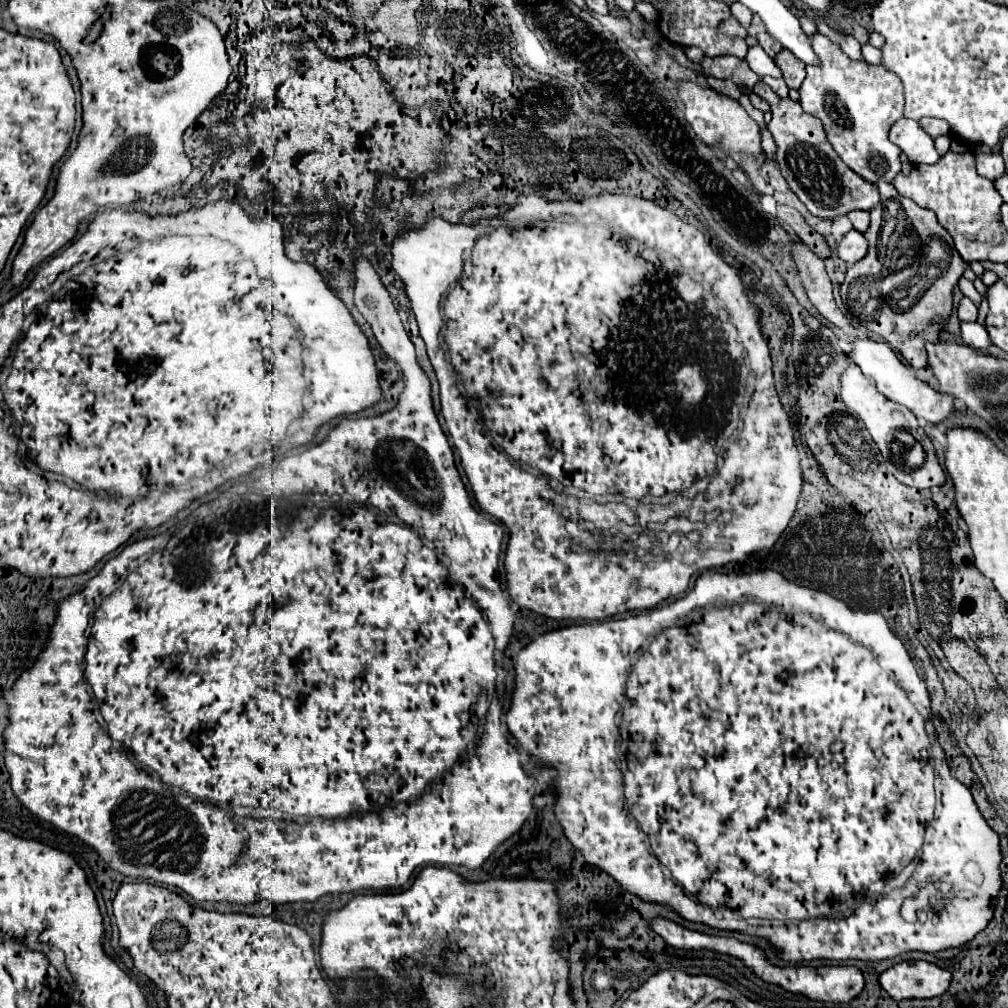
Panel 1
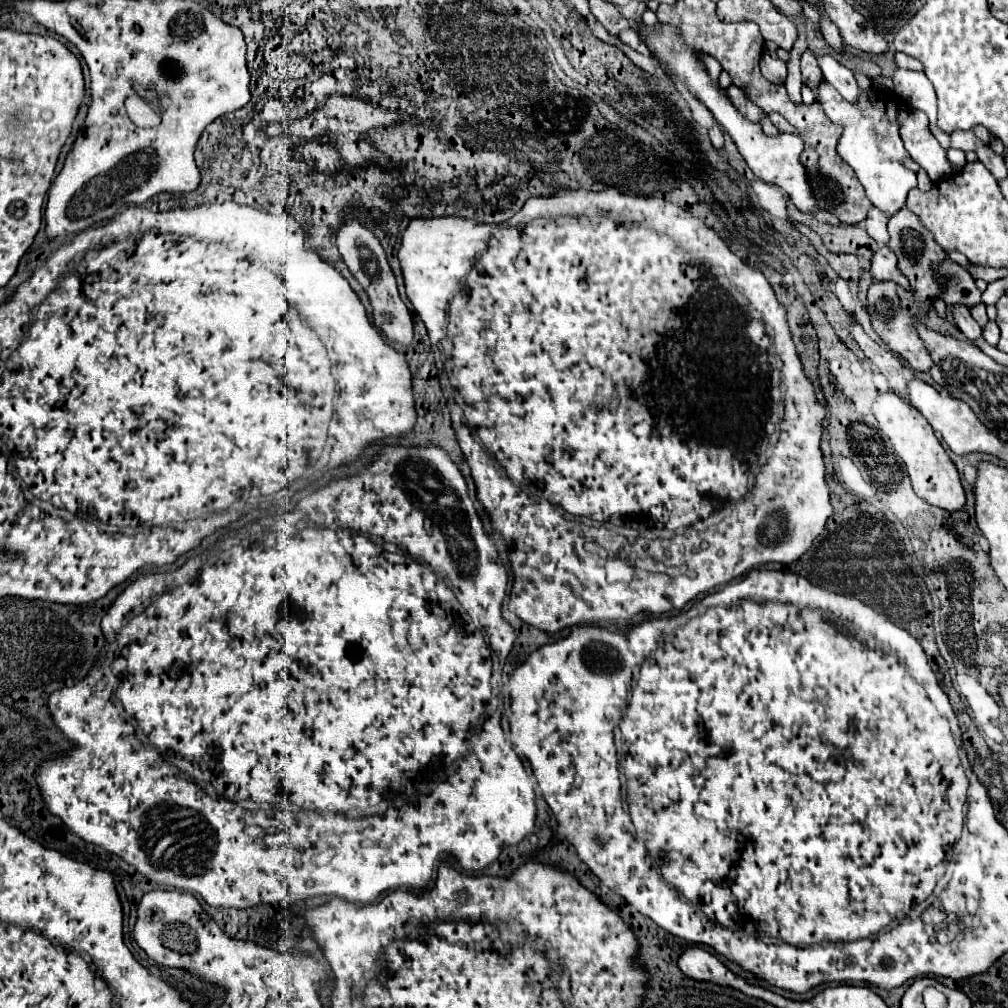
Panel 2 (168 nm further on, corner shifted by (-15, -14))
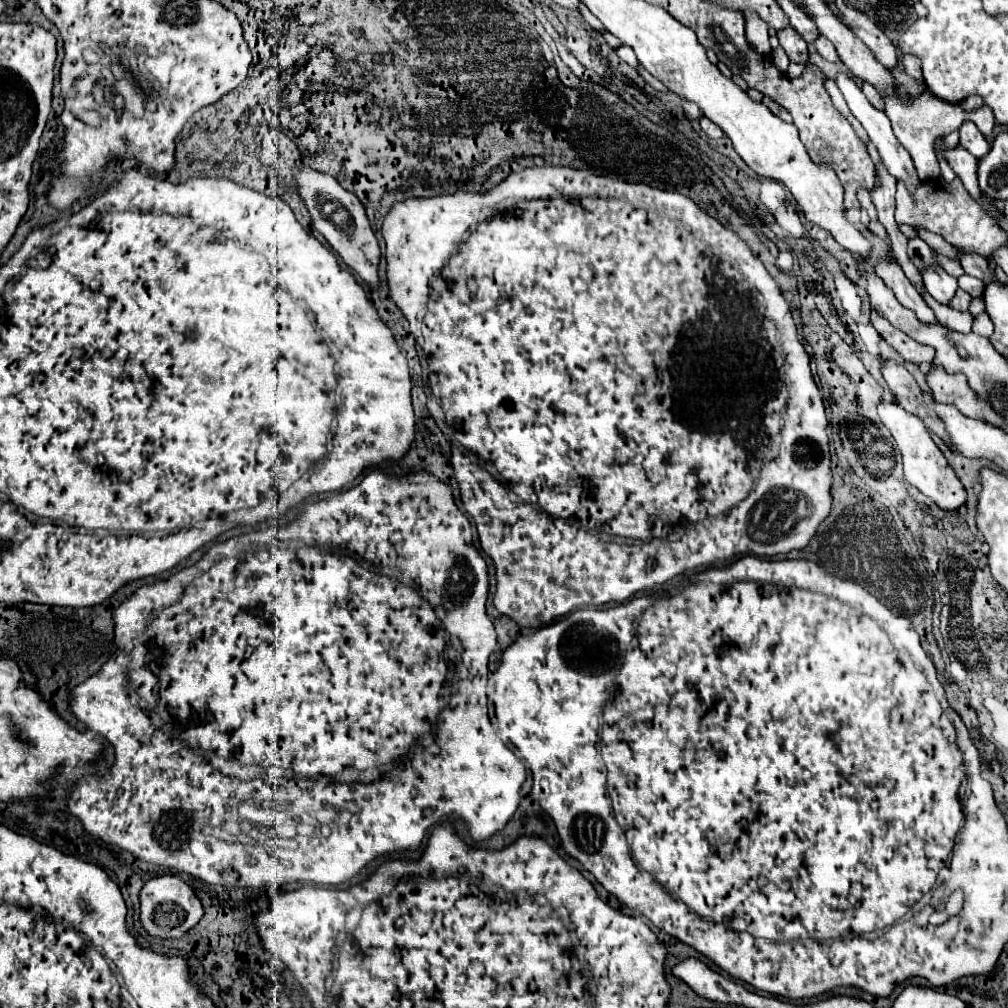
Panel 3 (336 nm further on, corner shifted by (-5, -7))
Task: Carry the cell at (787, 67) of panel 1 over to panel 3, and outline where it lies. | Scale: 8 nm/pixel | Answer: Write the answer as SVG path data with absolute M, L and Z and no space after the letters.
M790 25L782 31L778 31L778 39L780 39L780 45L784 47L784 51L788 53L790 61L808 63L808 45L798 33L794 33L794 29Z

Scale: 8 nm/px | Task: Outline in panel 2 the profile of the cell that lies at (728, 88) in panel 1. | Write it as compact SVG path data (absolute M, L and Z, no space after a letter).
M700 53L699 57L704 66L706 67L712 81L715 84L718 84L719 75L722 72L722 67L720 63L715 58L707 54Z

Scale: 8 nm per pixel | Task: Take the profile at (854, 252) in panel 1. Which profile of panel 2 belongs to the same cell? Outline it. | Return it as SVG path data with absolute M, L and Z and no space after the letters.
M880 244L874 250L874 254L872 254L870 274L878 282L880 280L892 280L892 282L896 282L900 286L908 286L908 280L896 270L896 256L894 256L894 252L888 246L884 246L884 244Z

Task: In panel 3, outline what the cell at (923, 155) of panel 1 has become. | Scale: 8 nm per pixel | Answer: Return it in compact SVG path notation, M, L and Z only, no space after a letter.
M922 93L920 97L916 97L912 101L912 105L904 105L894 95L884 95L884 103L886 103L884 111L886 111L888 119L892 121L894 135L904 145L904 149L912 155L912 161L914 161L916 171L918 171L918 177L922 181L926 181L926 179L940 179L938 157L934 153L934 139L936 137L948 135L948 133L956 131L964 121L974 121L984 135L990 135L992 127L994 127L994 113L986 105L982 109L978 107L974 111L964 111L960 105L946 103L946 101L942 101L942 99L938 99L936 95L930 95L930 93Z

